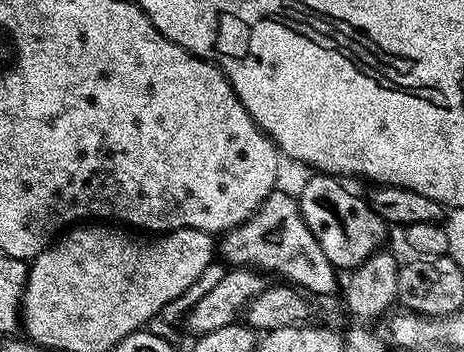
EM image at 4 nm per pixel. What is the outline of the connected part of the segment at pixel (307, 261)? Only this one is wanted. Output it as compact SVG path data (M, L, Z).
M275 190L272 192L261 203L259 210L255 210L255 214L251 214L251 218L247 218L247 222L235 226L231 231L224 233L220 237L220 259L229 266L248 266L265 274L274 272L275 275L281 276L277 278L282 281L310 292L336 293L338 291L338 269L333 267L333 264L327 258L327 254L323 254L323 246L319 246L319 238L315 238L315 234L311 234L311 230L307 230L307 222L303 222L303 214L301 213L298 197L296 195L288 196L287 193L281 191Z

